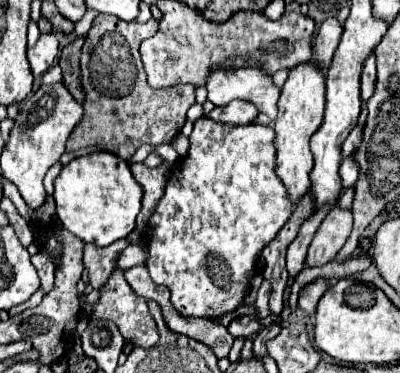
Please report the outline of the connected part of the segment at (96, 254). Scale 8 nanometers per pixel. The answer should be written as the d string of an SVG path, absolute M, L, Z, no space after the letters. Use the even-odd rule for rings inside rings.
M120 239L120 241L112 243L110 247L94 247L92 243L86 243L84 265L86 265L88 277L90 277L90 283L94 285L94 289L100 289L106 283L106 279L114 271L116 253L120 253L126 245L128 245L128 239Z

